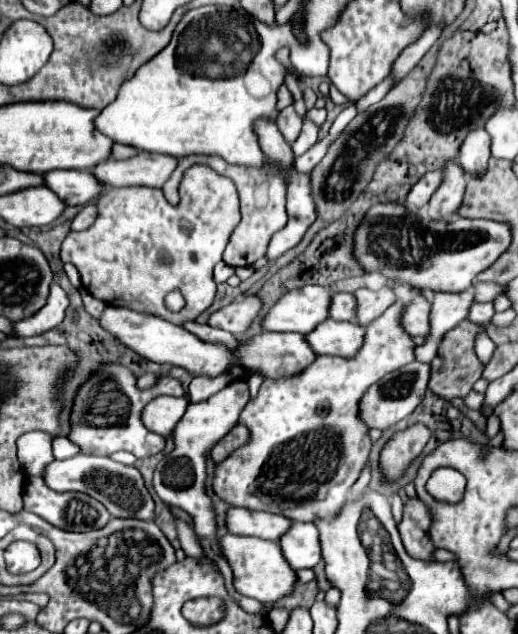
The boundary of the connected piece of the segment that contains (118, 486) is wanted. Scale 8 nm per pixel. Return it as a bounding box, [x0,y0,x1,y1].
[43,454,155,520]

